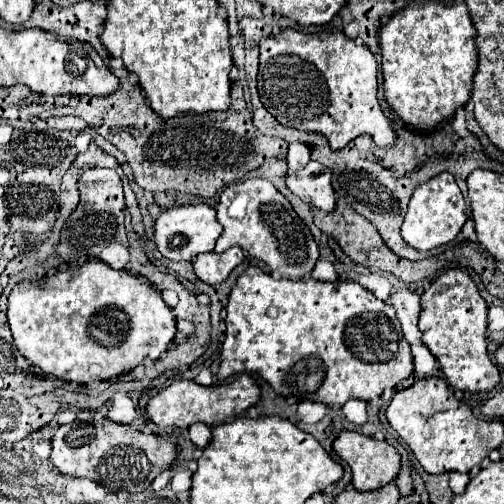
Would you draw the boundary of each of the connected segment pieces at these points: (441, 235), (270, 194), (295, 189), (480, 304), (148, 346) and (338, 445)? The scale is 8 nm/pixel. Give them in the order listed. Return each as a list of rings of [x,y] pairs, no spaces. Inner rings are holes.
[[[441,172],[439,176],[415,188],[401,226],[401,234],[409,246],[417,250],[431,250],[435,246],[451,242],[461,232],[465,220],[467,220],[467,204],[455,182],[455,176],[451,172]]]
[[[247,178],[227,186],[217,204],[217,220],[223,226],[223,234],[217,240],[215,252],[239,246],[248,256],[263,260],[271,270],[293,280],[301,280],[311,274],[319,258],[319,248],[309,228],[291,208],[289,200],[269,180]]]
[[[311,160],[307,168],[287,174],[285,184],[303,202],[315,208],[321,208],[323,212],[331,212],[335,208],[335,196],[331,188],[331,170],[315,160]]]
[[[449,268],[421,294],[419,330],[423,332],[423,344],[437,358],[449,386],[469,392],[495,388],[499,368],[487,356],[487,302],[467,272]]]
[[[91,260],[83,266],[59,270],[39,282],[25,280],[9,294],[7,320],[17,350],[45,374],[59,380],[87,384],[89,380],[111,380],[125,370],[133,370],[147,356],[157,360],[175,336],[175,316],[163,302],[161,292],[125,270],[115,270],[105,262]]]
[[[341,432],[333,442],[335,454],[345,460],[353,472],[353,486],[361,492],[365,490],[377,490],[391,480],[395,480],[399,468],[401,468],[401,456],[399,452],[385,440],[377,440],[373,436],[365,436],[359,432]]]

